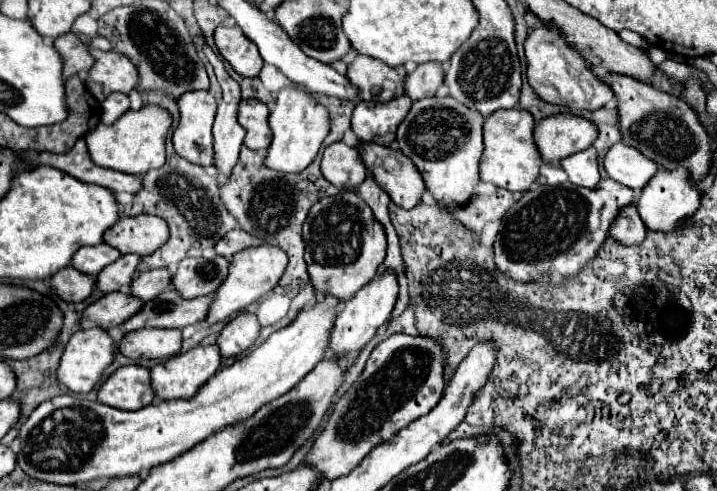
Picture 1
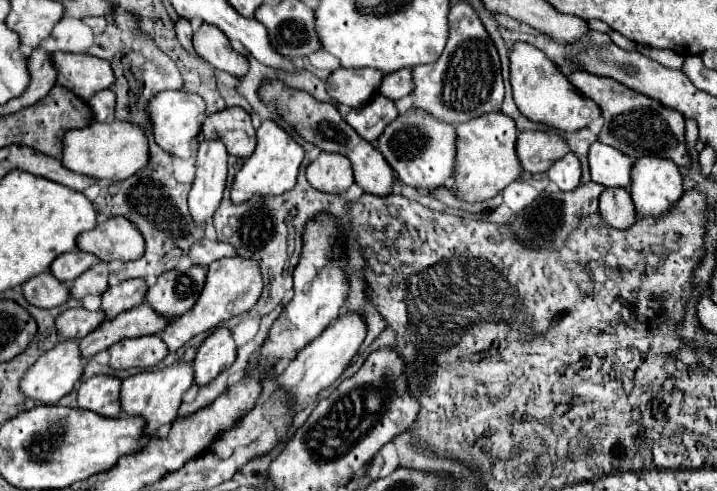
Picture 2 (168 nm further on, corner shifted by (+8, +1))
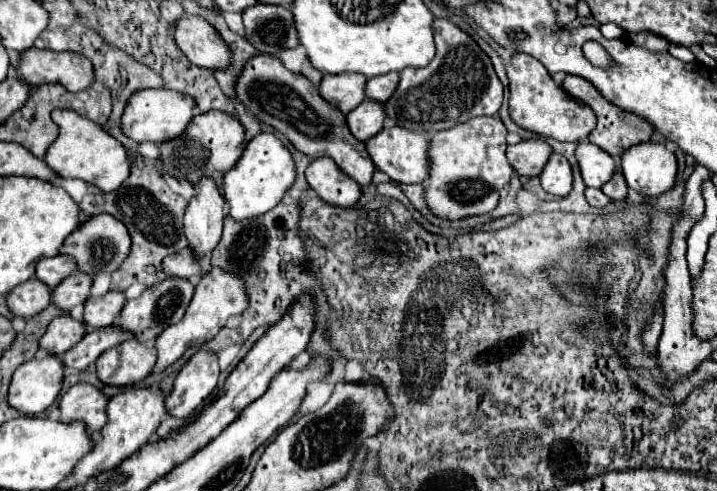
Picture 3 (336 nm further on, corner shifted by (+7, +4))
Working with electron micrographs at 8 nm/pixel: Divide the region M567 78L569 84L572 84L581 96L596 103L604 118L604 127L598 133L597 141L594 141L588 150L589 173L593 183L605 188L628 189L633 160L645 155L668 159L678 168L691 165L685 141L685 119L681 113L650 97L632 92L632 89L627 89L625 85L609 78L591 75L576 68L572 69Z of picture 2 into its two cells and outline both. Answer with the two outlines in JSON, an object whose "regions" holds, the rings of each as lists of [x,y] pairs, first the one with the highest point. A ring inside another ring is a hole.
{"regions":[[[[573,68],[567,76],[569,84],[581,96],[588,97],[596,103],[604,118],[604,127],[597,135],[597,140],[610,145],[614,149],[632,158],[640,156],[656,156],[668,159],[678,168],[690,166],[689,152],[685,141],[685,119],[681,113],[669,109],[660,102],[641,96],[639,93],[632,92],[632,89],[625,88],[620,82],[609,78],[598,77],[590,73]]],[[[594,141],[588,150],[588,165],[593,183],[605,188],[629,188],[633,159],[618,149],[604,145],[601,141]]]]}

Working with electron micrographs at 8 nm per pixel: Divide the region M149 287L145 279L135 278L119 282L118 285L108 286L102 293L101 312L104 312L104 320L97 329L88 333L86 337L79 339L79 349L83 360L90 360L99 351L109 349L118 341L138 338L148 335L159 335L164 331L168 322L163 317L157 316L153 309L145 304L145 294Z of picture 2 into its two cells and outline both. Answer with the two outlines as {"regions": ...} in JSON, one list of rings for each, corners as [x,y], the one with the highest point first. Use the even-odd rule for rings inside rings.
{"regions":[[[[141,278],[127,279],[118,285],[108,286],[102,293],[100,310],[104,312],[105,318],[114,319],[119,313],[145,302],[148,289],[145,279]]],[[[145,302],[119,313],[114,319],[104,318],[97,329],[79,339],[83,360],[90,360],[99,351],[109,349],[118,341],[148,335],[159,335],[168,322],[157,316]]]]}

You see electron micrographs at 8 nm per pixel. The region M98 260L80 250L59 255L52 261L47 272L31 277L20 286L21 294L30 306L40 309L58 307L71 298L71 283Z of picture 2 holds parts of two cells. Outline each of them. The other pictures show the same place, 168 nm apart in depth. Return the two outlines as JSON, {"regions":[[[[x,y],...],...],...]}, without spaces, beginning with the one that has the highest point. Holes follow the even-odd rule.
{"regions":[[[[75,250],[56,257],[47,272],[52,273],[57,281],[62,281],[62,283],[66,283],[70,287],[77,277],[90,269],[94,262],[98,262],[98,260],[90,253]]],[[[40,273],[20,286],[21,294],[30,306],[40,309],[53,309],[71,298],[69,286],[57,281],[52,273]]]]}

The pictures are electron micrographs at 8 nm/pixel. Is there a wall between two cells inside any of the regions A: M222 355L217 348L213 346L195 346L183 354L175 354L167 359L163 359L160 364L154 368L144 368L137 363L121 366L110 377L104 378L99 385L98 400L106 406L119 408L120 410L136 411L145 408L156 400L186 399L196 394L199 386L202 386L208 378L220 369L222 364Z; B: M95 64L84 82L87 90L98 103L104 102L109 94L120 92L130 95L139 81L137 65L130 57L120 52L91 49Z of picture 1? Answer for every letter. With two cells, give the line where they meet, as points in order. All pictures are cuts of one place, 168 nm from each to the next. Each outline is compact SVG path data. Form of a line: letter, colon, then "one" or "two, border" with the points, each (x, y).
A: two, border (150, 370), (150, 383), (156, 399)
B: one

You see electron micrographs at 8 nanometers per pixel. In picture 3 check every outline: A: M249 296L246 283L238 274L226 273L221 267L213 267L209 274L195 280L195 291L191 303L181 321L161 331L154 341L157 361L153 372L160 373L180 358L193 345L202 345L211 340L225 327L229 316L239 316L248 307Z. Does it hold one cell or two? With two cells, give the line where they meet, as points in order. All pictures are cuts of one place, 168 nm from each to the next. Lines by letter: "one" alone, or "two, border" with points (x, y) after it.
A: one

